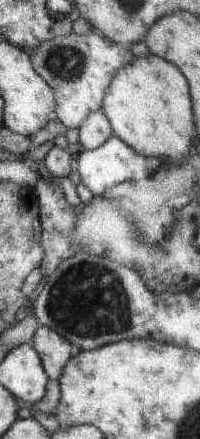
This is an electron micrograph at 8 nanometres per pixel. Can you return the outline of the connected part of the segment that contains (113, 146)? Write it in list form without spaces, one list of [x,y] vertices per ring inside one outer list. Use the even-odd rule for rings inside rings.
[[[114,135],[104,145],[93,150],[84,150],[77,160],[81,182],[94,196],[101,196],[107,189],[123,181],[142,181],[144,177],[150,177],[162,162],[157,157],[146,157],[136,153],[134,149]]]

